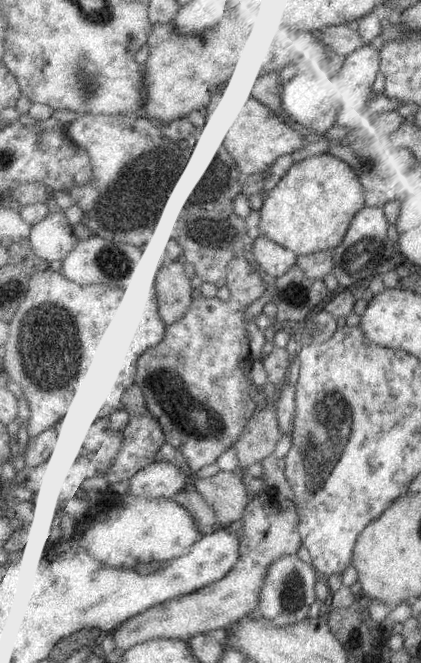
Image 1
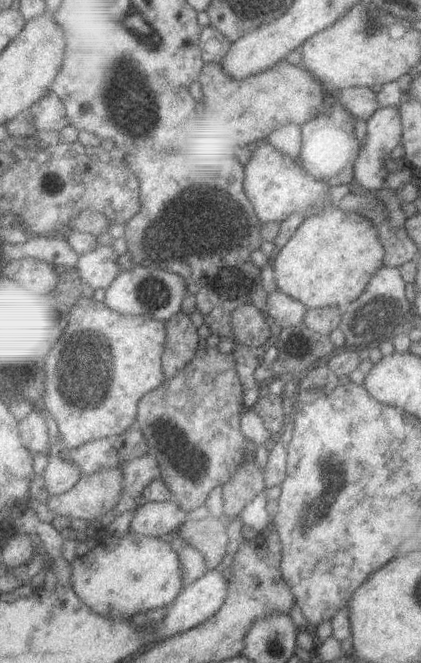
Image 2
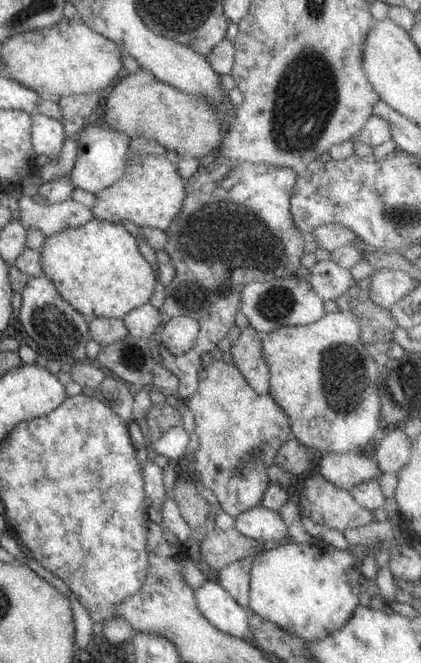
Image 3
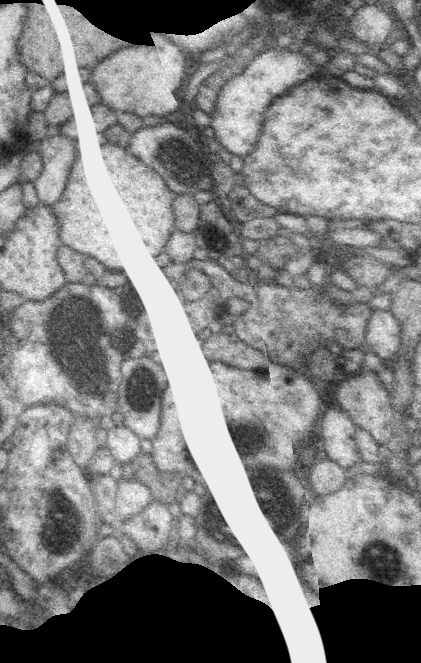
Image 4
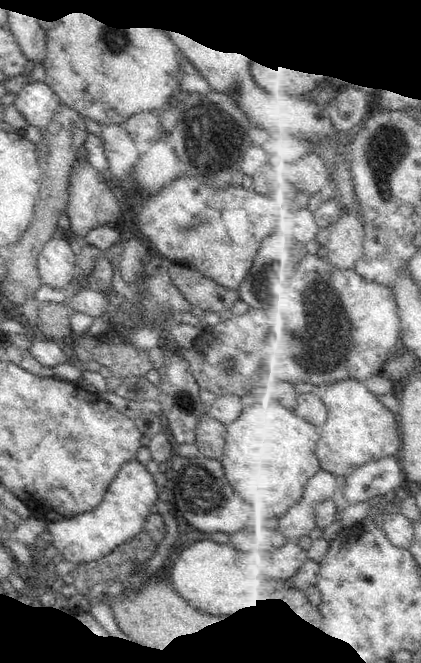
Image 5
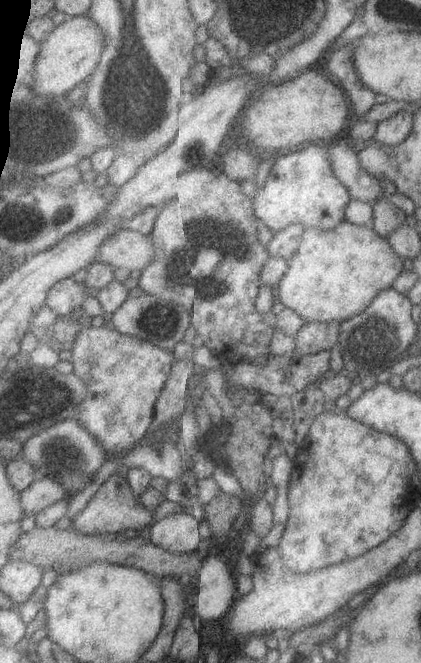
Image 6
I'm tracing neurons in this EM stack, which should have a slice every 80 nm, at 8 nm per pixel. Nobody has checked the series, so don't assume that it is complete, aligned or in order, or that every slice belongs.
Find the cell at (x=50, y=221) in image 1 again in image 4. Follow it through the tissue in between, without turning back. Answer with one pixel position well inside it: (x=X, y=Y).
(x=125, y=442)

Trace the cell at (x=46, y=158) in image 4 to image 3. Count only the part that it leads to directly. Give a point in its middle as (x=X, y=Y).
(x=69, y=214)

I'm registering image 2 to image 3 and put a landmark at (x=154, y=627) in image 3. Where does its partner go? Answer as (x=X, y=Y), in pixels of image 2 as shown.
(x=273, y=617)

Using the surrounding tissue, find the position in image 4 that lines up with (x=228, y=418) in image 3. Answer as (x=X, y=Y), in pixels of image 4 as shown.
(x=278, y=314)

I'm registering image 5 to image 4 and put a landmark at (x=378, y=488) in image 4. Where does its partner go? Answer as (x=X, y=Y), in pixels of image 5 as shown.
(x=95, y=107)

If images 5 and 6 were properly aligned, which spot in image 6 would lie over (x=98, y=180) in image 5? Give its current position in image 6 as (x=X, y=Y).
(x=82, y=507)

